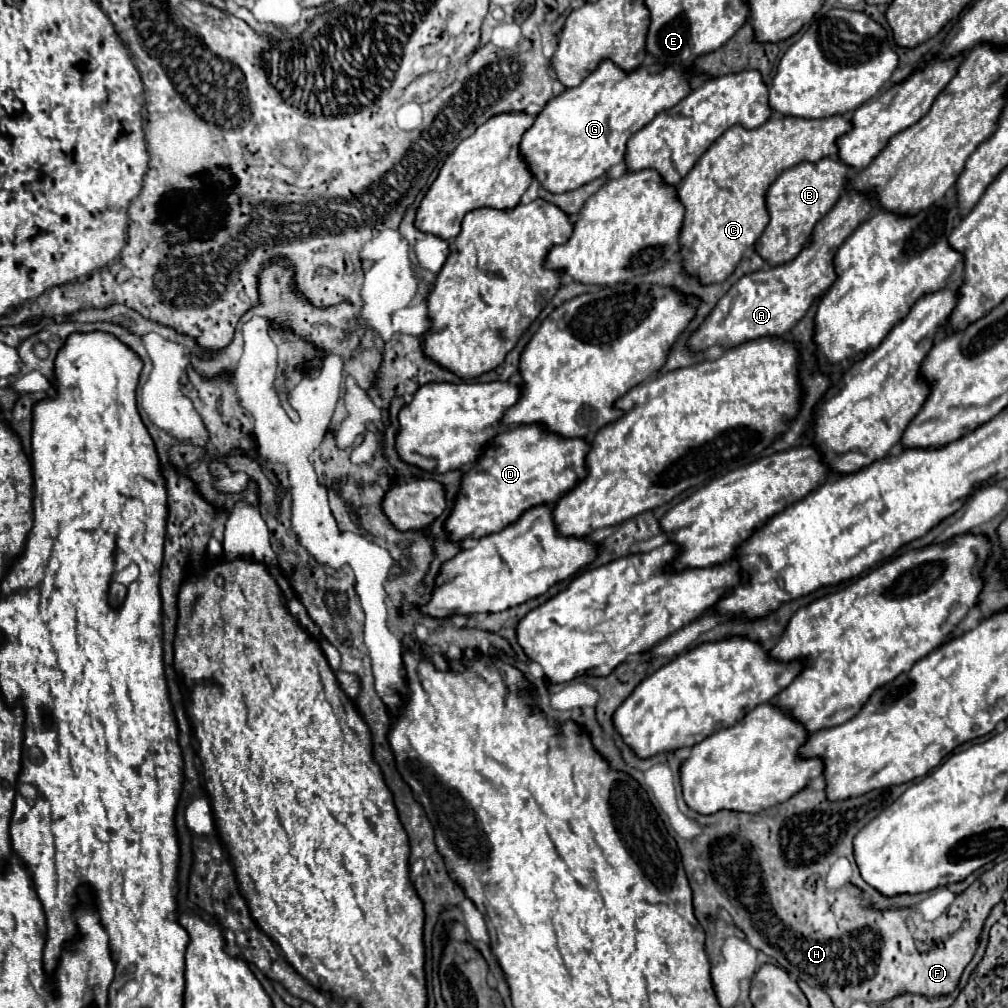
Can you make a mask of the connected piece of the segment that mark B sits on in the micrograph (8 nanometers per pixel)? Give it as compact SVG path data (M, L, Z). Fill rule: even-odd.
M821 159L817 163L799 163L783 171L765 193L765 207L769 213L769 225L755 243L757 255L761 255L769 265L783 265L795 259L799 247L807 243L815 223L827 215L827 211L837 203L845 191L847 165L839 159Z

